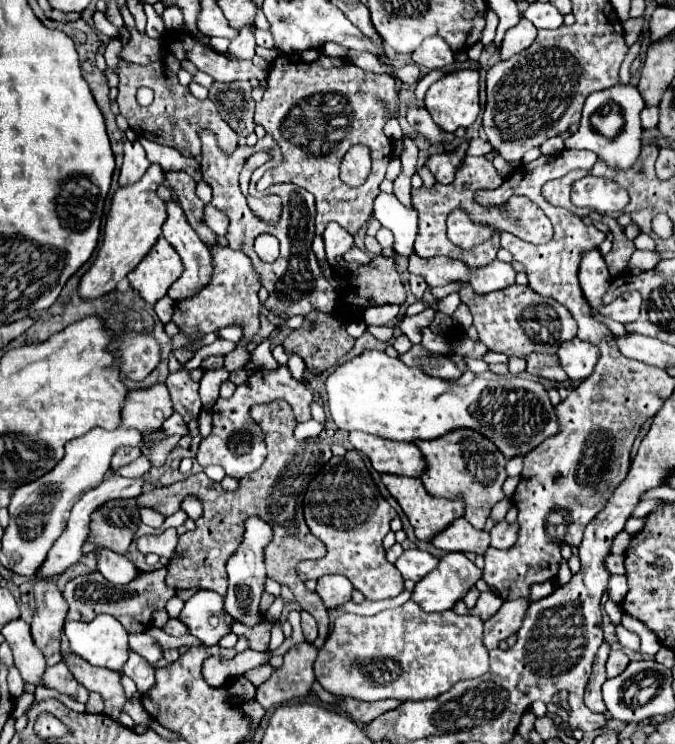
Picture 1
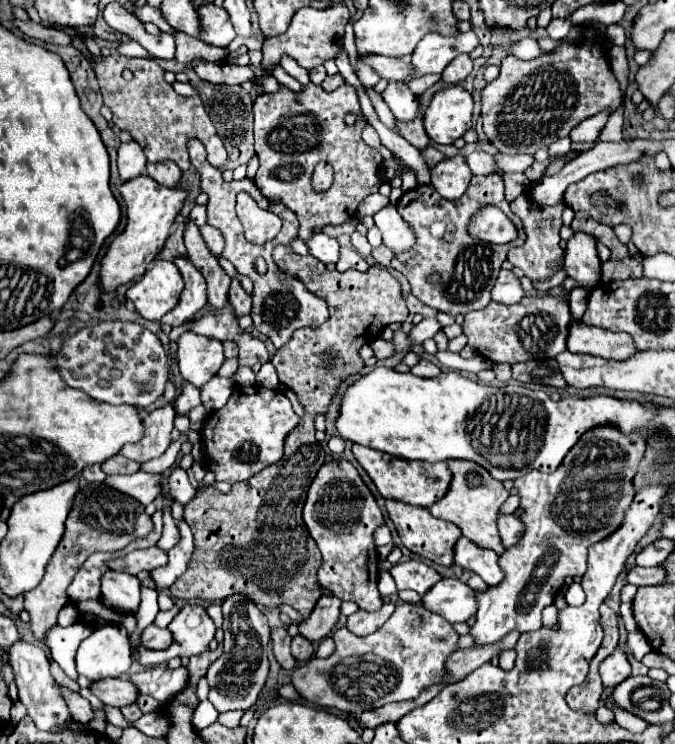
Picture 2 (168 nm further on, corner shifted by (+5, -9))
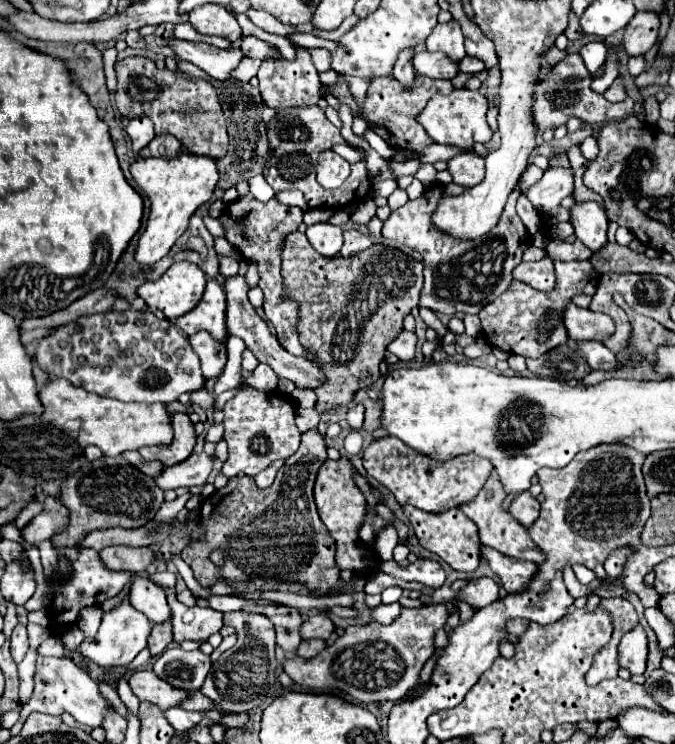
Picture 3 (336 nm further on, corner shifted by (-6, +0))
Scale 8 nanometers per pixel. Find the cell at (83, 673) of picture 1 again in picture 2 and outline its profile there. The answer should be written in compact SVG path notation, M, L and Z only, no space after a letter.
M127 677L117 679L101 679L91 687L93 695L97 695L105 705L111 707L125 707L137 701L139 691Z

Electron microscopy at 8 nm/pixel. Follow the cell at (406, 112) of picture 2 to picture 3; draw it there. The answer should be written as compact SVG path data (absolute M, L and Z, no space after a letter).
M408 48L408 50L404 50L400 56L398 56L398 60L396 60L396 64L394 64L394 78L400 82L400 84L404 84L404 88L410 88L412 86L412 80L416 78L416 72L414 72L414 68L412 68L412 56L414 56L414 50L412 48Z

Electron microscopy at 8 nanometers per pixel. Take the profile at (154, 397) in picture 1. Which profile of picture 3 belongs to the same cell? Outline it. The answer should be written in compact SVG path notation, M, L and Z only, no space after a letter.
M174 412L170 420L172 420L172 430L174 430L172 444L140 448L138 452L144 460L160 460L164 466L172 466L186 460L192 454L192 448L196 444L196 434L194 434L194 426L188 414Z

